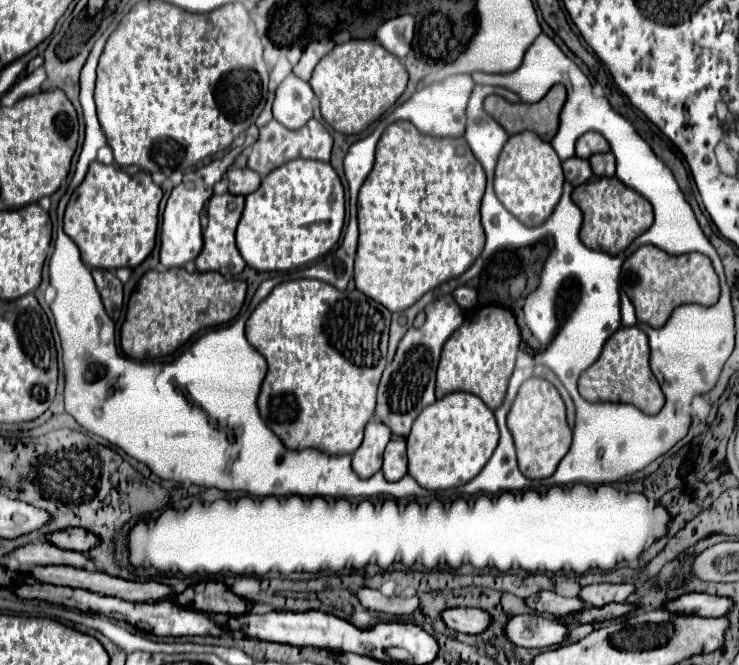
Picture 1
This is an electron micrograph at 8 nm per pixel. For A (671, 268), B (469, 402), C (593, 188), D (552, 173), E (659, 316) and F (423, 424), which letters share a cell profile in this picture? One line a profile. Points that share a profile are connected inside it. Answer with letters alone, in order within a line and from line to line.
A E
B F
C
D

